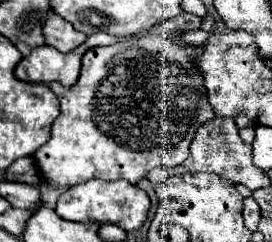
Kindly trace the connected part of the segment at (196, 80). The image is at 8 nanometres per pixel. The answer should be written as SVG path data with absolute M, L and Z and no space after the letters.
M149 34L149 36L129 36L127 40L123 42L117 42L117 44L111 44L111 46L95 46L95 48L89 48L85 54L83 54L83 66L81 66L81 76L79 80L73 84L73 86L63 86L59 82L53 82L51 84L51 90L55 92L55 96L59 98L59 116L57 120L53 122L51 126L51 138L47 140L47 144L43 144L35 154L33 158L37 160L37 166L39 166L39 172L43 176L43 180L49 184L49 186L73 186L73 184L81 184L81 182L87 182L91 178L99 178L99 180L127 180L131 184L137 184L143 176L147 176L153 168L157 166L165 166L165 168L171 168L171 166L177 166L177 164L183 164L189 156L189 146L195 138L195 132L199 130L201 124L209 122L215 112L213 108L209 106L209 100L207 100L207 90L205 90L205 84L203 84L203 74L201 70L197 68L197 58L201 56L201 46L191 46L191 44L175 44L175 42L169 42L167 38L163 38L161 34Z

